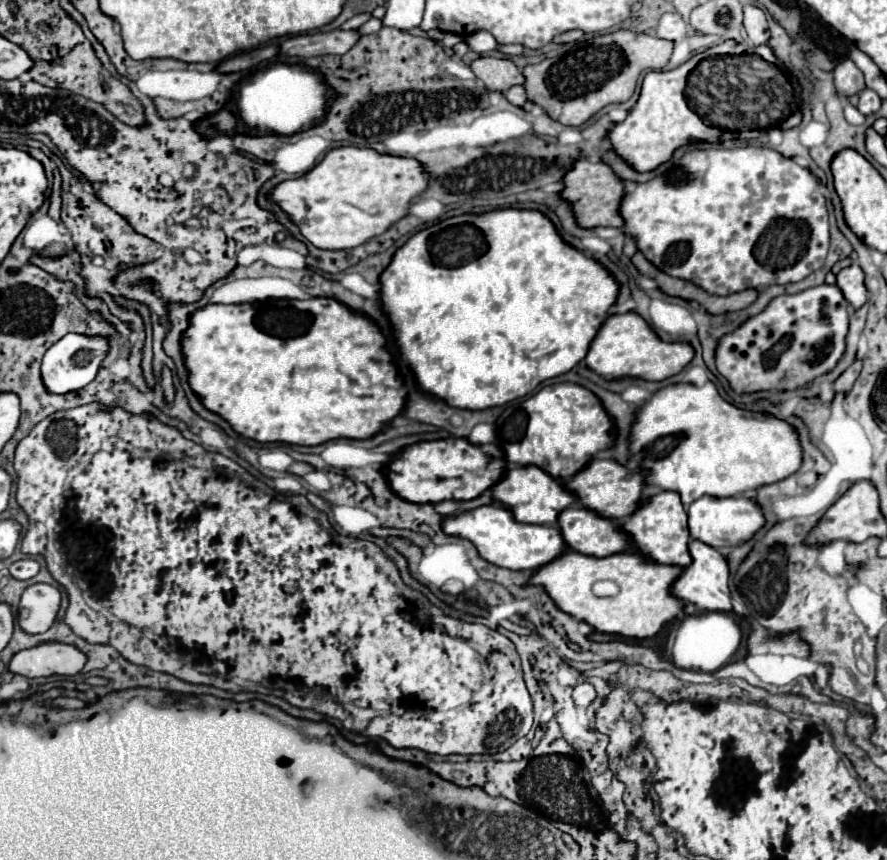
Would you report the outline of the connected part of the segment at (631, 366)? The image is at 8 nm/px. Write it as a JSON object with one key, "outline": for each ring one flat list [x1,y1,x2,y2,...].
{"outline":[[637,313,611,315,599,327,595,339,589,345,585,355,585,363,599,377,613,381,623,377,637,377,645,381,663,381,675,373,679,373,693,359,693,349,687,343,665,343,661,341,647,321]]}

